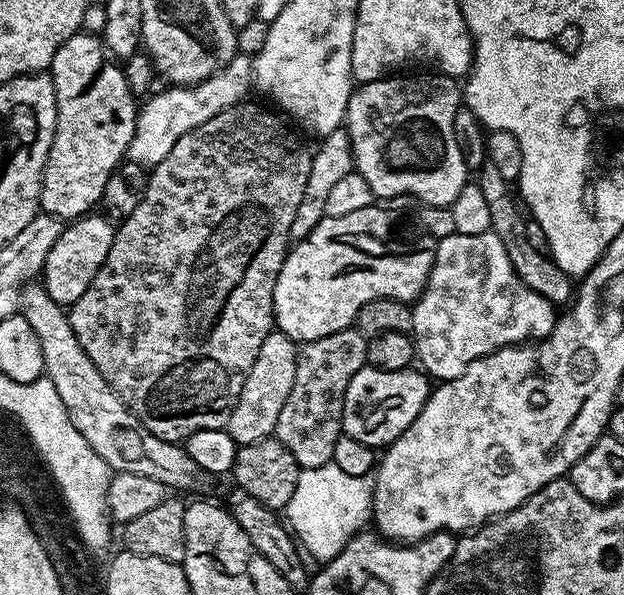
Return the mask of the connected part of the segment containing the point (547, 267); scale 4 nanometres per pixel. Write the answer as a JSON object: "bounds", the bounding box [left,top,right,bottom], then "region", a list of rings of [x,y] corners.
{"bounds":[478,161,574,304],"region":[[[487,161],[479,169],[478,177],[480,177],[478,184],[482,188],[482,197],[486,200],[486,209],[490,212],[491,233],[496,234],[498,240],[502,240],[502,248],[506,248],[506,256],[510,256],[510,264],[514,264],[514,272],[518,272],[522,284],[526,284],[526,288],[538,292],[538,296],[554,304],[571,303],[574,297],[573,279],[566,276],[562,268],[558,268],[556,261],[545,251],[534,248],[534,244],[530,244],[530,240],[526,237],[528,227],[526,214],[513,187],[506,180],[502,180],[498,168],[494,168],[494,164]]]}

